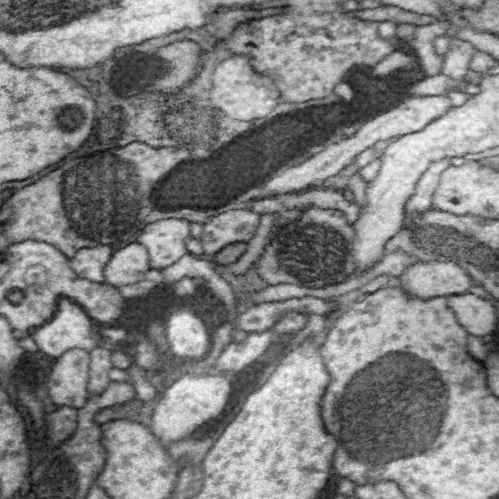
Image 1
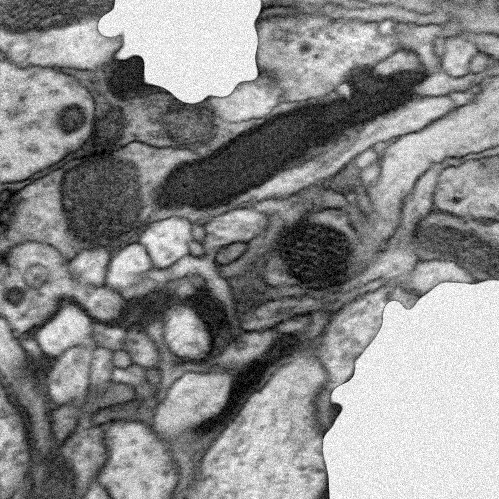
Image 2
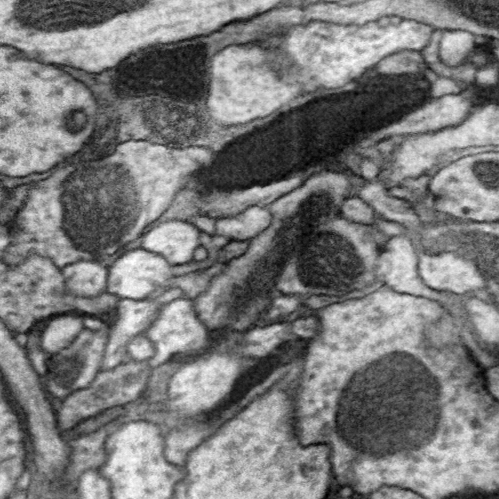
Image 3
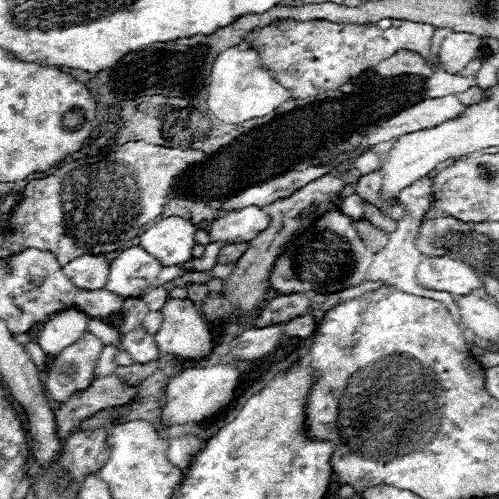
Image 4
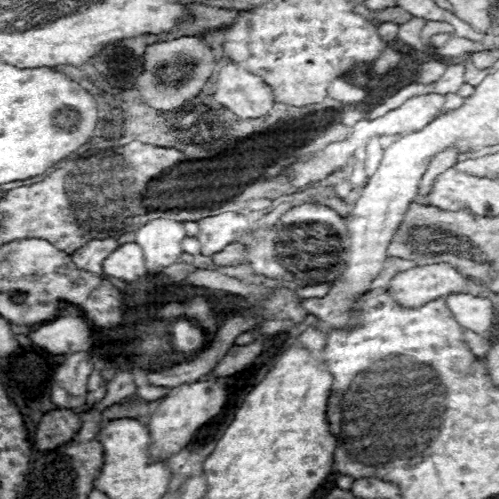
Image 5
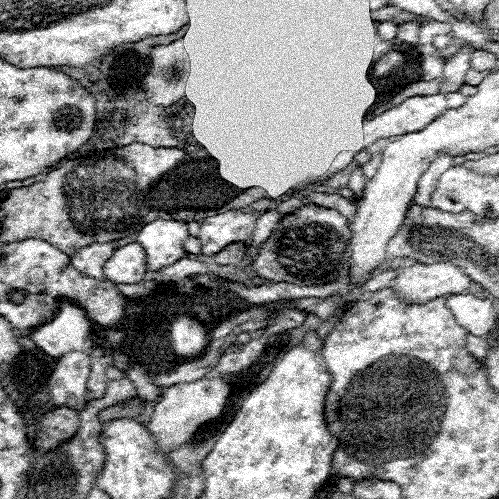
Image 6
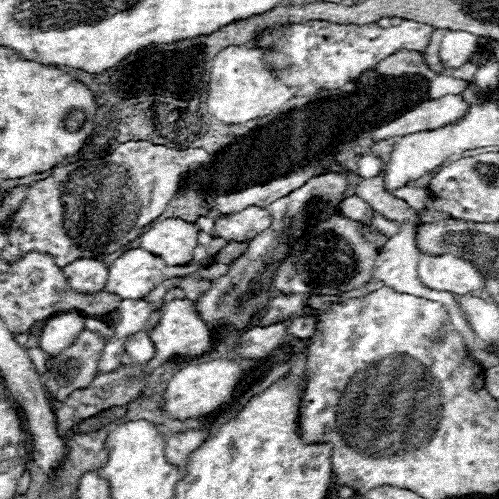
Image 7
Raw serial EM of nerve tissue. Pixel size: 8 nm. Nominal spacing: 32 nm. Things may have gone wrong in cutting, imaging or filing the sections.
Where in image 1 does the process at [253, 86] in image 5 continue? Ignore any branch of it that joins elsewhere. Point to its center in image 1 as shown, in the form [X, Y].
[242, 94]

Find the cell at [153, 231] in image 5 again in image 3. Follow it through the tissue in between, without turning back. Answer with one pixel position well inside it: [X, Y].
[177, 241]

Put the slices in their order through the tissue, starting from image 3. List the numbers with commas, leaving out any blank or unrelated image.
3, 7, 4, 2, 1, 6, 5

